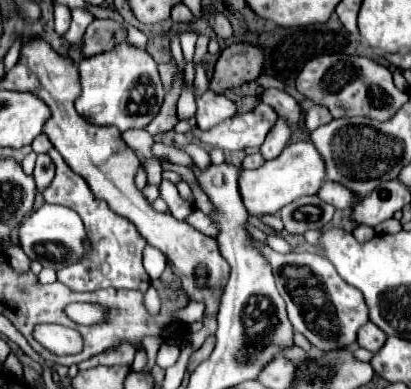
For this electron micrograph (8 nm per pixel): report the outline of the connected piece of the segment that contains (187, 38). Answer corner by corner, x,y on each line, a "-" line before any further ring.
193,28
181,32
181,48
183,48
183,56
185,56
187,60
193,58
193,48
195,48
195,40
197,40
197,36
199,36
199,32
193,30

